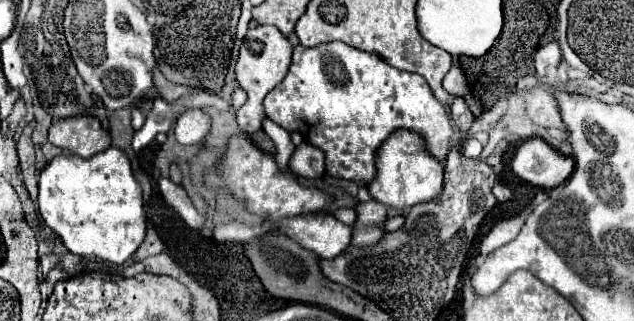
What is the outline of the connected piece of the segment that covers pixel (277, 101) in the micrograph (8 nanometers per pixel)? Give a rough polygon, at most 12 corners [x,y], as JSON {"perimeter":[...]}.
{"perimeter":[[346,43],[296,45],[268,119],[368,183],[398,127],[444,161],[424,77]]}

